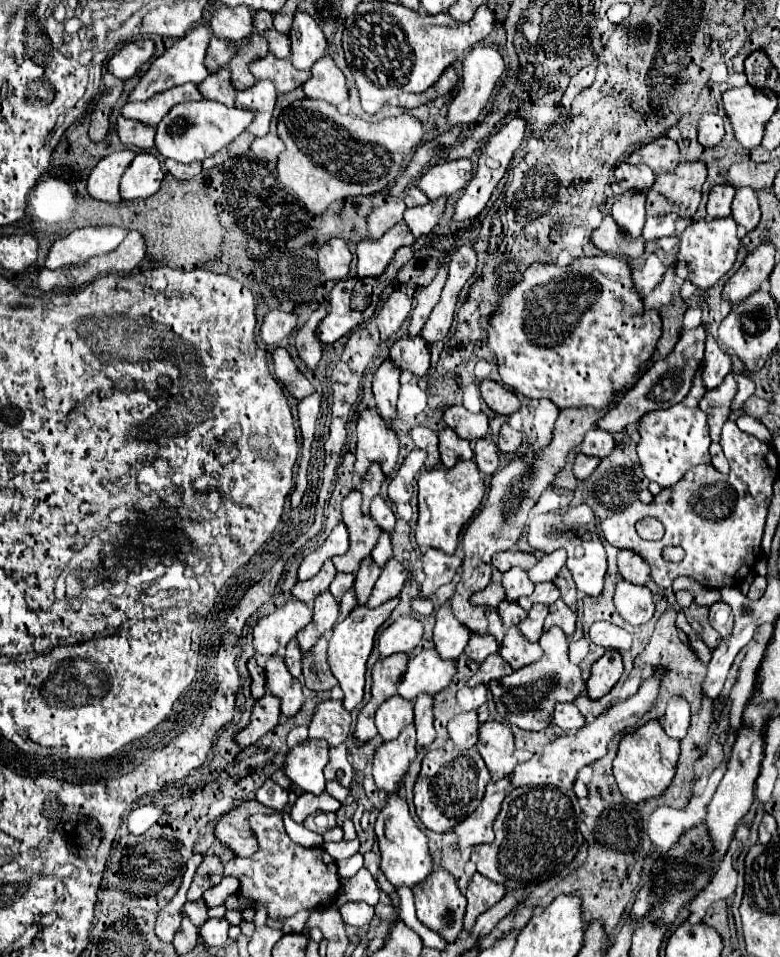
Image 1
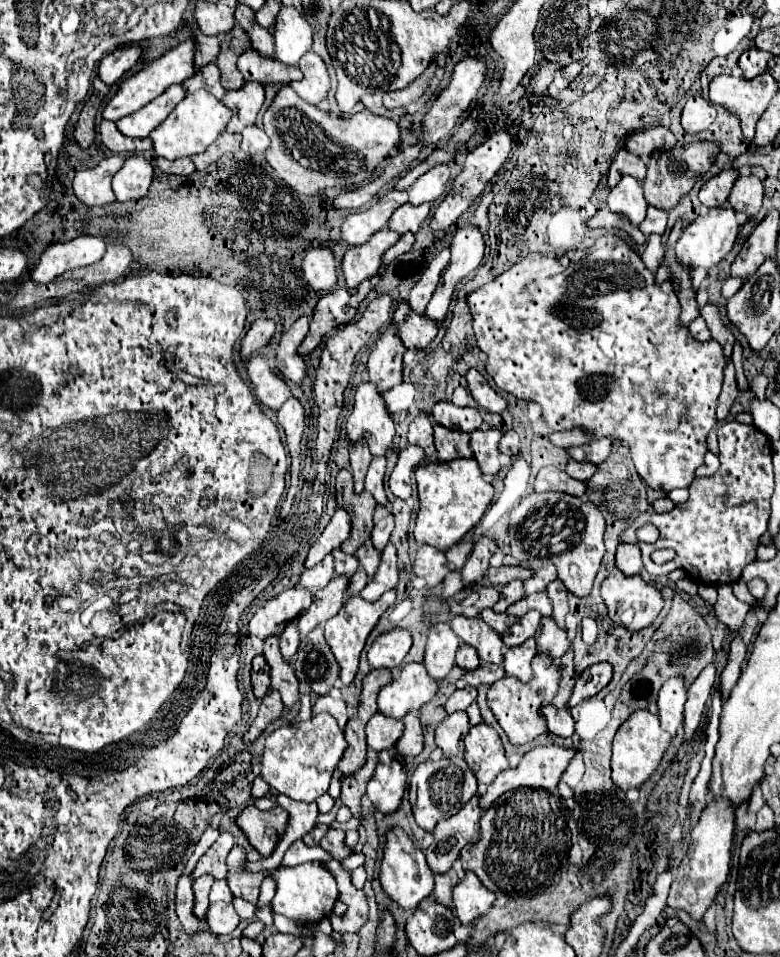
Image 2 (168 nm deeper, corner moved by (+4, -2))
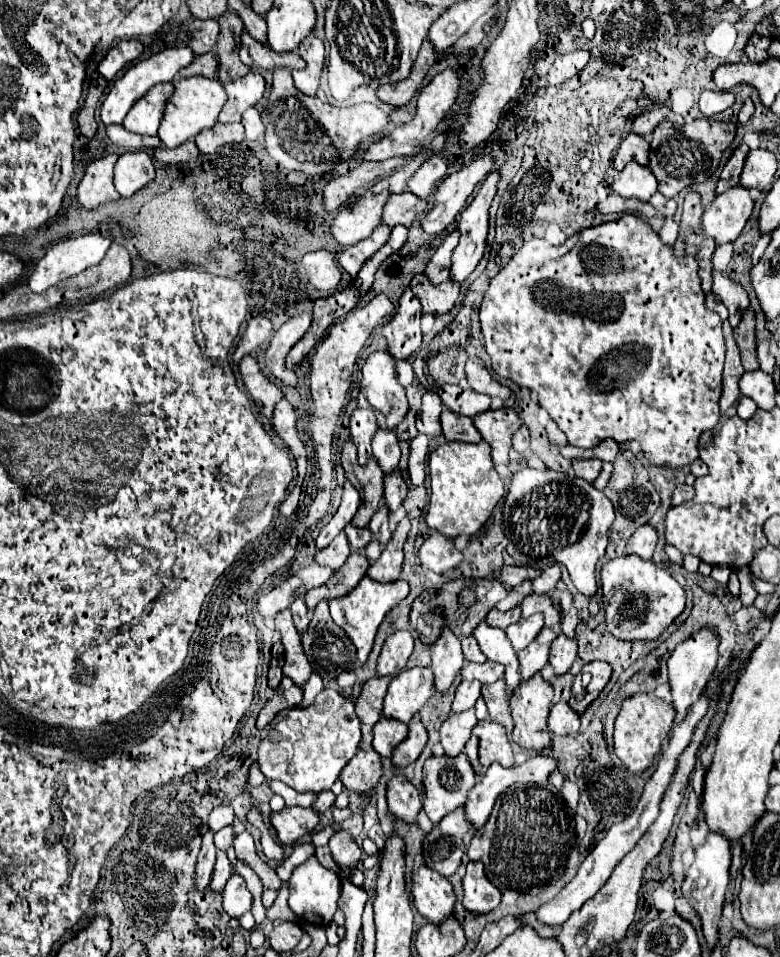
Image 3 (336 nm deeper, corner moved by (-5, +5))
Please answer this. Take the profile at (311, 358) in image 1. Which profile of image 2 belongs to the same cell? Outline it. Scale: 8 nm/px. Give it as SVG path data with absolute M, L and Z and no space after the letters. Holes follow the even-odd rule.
M310 317L296 319L294 325L282 333L280 343L276 345L278 371L292 383L300 383L304 379L304 359L300 357L298 347L308 333L308 323L310 323Z

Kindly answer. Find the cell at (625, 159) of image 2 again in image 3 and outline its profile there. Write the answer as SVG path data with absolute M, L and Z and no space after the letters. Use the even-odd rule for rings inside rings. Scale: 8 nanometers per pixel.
M633 132L621 142L621 146L613 158L613 166L615 166L615 170L621 172L625 168L625 164L631 160L635 160L643 166L649 164L649 144L643 136L633 134Z

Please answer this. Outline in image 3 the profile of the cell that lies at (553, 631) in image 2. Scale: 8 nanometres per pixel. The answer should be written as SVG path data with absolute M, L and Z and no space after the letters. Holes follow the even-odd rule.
M559 634L553 640L551 654L549 654L549 664L555 668L555 674L561 676L561 674L569 672L575 658L577 658L577 640L567 638L565 634Z

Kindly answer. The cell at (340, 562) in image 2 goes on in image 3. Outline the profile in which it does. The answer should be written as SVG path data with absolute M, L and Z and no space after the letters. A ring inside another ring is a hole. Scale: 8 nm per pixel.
M347 526L345 528L345 534L347 534L347 540L349 540L349 546L353 552L363 552L367 548L367 544L371 542L371 532L369 528L355 528L355 526Z

